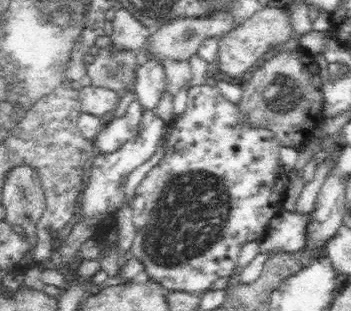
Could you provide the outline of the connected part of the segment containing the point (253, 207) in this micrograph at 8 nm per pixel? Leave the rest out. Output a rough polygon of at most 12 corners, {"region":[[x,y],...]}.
{"region":[[210,82],[135,188],[130,251],[204,294],[283,208],[280,142]]}

